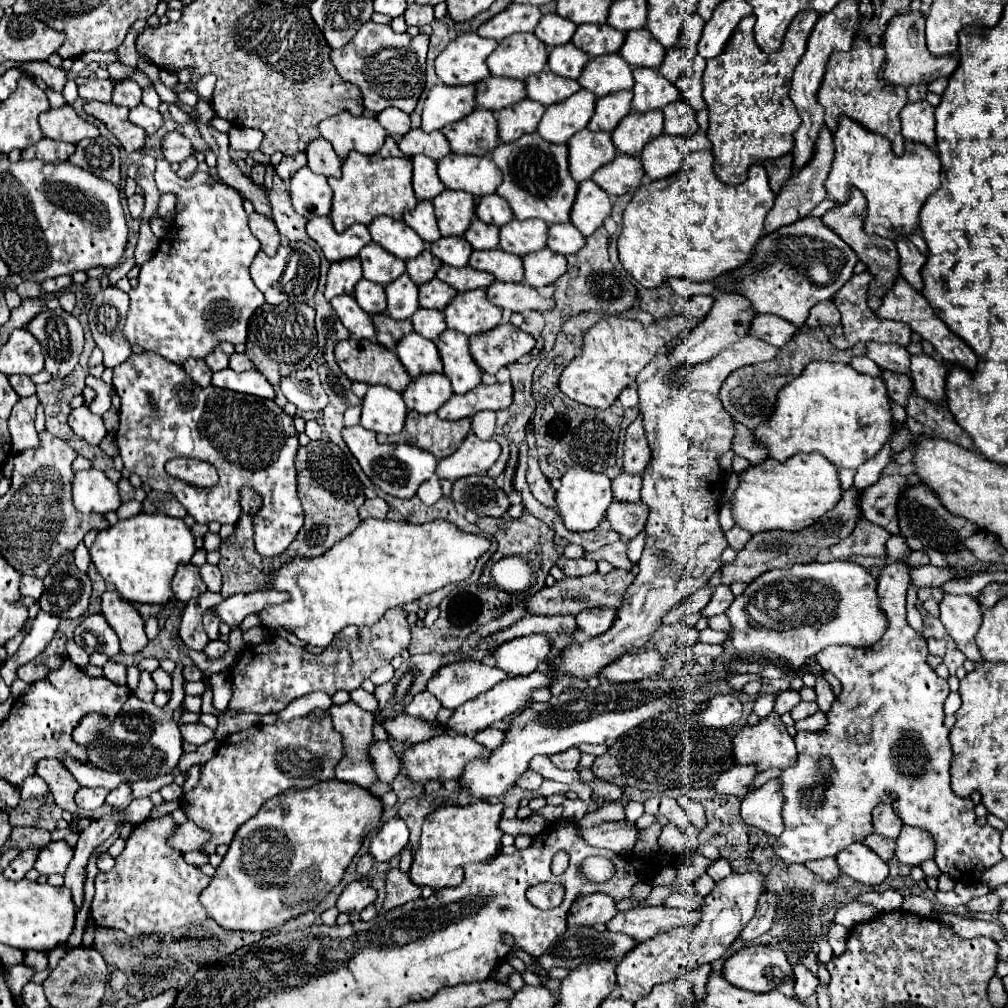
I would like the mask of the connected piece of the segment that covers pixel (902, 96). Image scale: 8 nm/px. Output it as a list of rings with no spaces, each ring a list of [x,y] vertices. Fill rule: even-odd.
[[[854,38],[852,48],[848,52],[834,52],[830,56],[830,64],[826,66],[826,74],[818,92],[818,102],[826,108],[826,126],[834,132],[838,118],[842,114],[860,122],[864,128],[882,134],[892,140],[892,148],[896,154],[904,152],[904,136],[900,134],[900,110],[908,102],[908,92],[902,86],[890,86],[880,80],[880,70],[884,64],[884,48],[878,44],[870,44],[868,40]]]

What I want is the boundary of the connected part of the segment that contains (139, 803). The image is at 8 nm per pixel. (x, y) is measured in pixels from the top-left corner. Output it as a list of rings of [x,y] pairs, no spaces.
[[[149,797],[134,799],[125,809],[114,808],[113,810],[121,813],[124,817],[124,822],[142,823],[148,819],[154,805]]]

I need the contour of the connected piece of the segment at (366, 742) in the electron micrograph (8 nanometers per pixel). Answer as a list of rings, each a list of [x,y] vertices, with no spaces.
[[[352,700],[340,706],[332,706],[330,708],[330,716],[332,716],[332,724],[338,724],[338,732],[344,738],[344,756],[342,760],[336,764],[336,778],[338,780],[346,780],[346,782],[354,782],[362,788],[370,788],[378,778],[376,772],[372,768],[372,760],[370,760],[370,746],[374,744],[374,716],[366,710],[362,710],[358,704],[354,704]]]

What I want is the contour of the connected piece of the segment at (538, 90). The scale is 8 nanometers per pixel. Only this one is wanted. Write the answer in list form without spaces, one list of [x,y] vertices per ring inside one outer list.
[[[548,70],[534,74],[526,80],[528,98],[532,98],[544,106],[562,102],[578,90],[580,90],[580,84],[576,80],[566,80],[566,78],[556,76],[554,72],[548,72]]]

